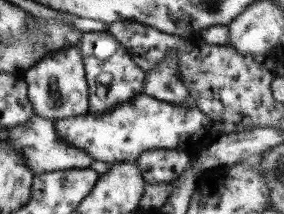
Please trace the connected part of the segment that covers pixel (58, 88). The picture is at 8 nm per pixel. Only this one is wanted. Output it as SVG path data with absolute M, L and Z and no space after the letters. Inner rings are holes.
M77 44L59 48L52 55L43 56L20 76L26 83L26 96L36 116L54 121L83 115L89 109L88 87Z

